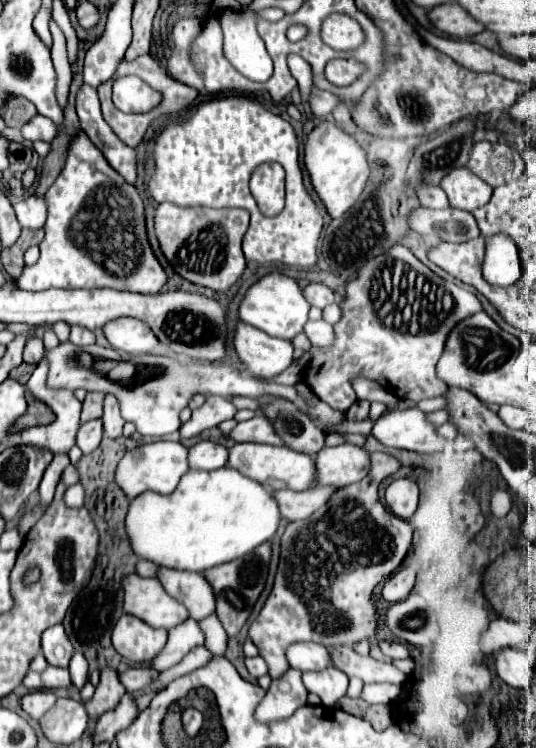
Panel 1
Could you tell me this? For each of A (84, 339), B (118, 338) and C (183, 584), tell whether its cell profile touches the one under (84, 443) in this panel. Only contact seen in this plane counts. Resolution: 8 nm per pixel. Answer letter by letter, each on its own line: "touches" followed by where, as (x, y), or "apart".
A: apart
B: apart
C: apart

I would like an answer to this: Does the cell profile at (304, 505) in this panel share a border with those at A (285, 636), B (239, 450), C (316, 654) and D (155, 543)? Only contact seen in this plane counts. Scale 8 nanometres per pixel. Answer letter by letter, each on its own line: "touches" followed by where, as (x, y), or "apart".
A: touches (316, 509)
B: touches (296, 489)
C: apart
D: touches (279, 504)

